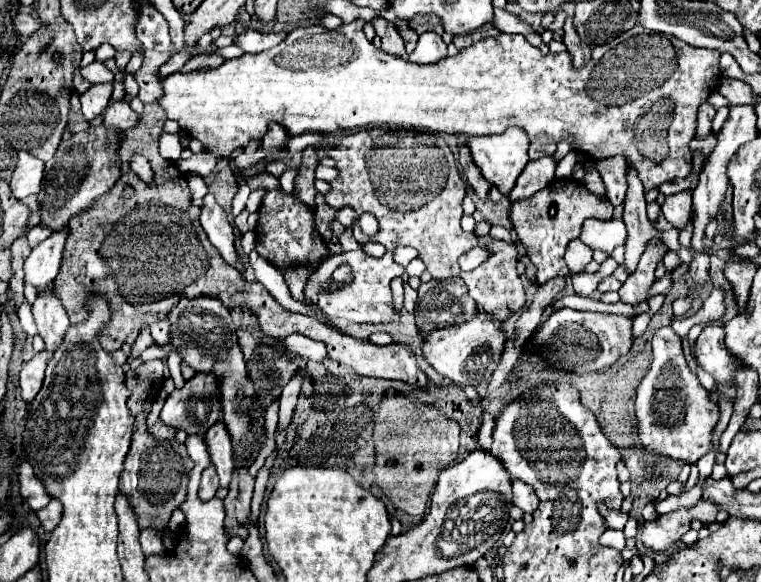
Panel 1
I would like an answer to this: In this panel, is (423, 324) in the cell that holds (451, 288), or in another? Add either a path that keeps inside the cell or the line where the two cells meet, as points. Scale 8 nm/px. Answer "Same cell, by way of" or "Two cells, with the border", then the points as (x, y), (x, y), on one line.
Same cell, by way of (437, 289)

